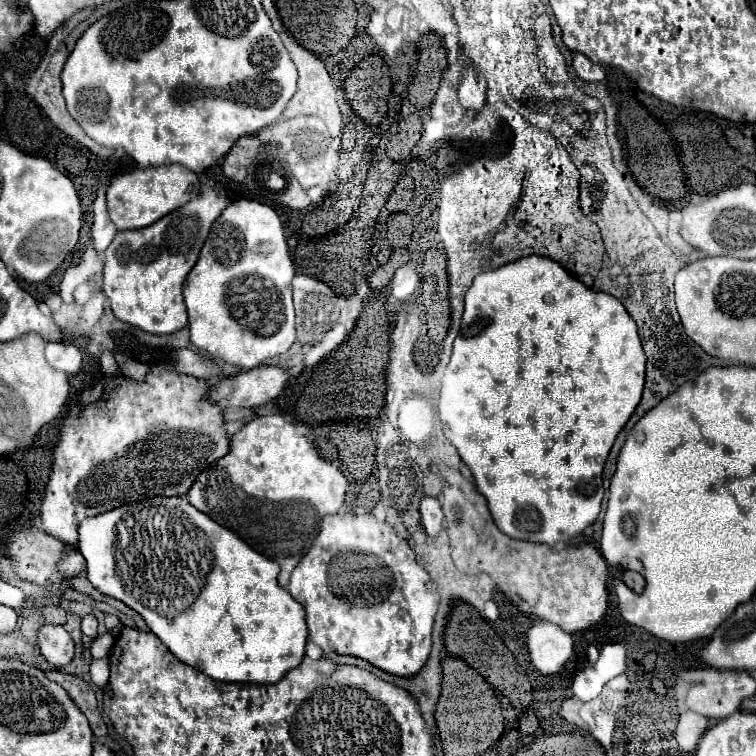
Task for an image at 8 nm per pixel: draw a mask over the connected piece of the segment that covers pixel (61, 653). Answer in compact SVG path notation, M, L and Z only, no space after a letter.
M44 625L38 635L38 647L46 661L56 669L66 667L74 657L74 641L60 625Z

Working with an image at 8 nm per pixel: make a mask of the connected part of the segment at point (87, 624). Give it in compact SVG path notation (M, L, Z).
M86 615L82 619L82 631L84 631L84 635L88 635L90 639L94 639L96 637L96 629L98 629L98 619L94 615Z

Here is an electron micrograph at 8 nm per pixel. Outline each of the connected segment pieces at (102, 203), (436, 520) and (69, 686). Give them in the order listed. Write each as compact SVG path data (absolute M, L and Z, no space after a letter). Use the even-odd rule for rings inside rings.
M102 187L98 191L98 197L94 201L94 225L92 225L92 241L94 241L94 249L98 253L106 251L108 245L112 243L114 235L116 235L116 225L110 221L108 211L106 211L106 187Z
M422 497L420 515L422 515L422 525L424 525L426 533L436 537L440 533L440 529L442 529L442 521L444 521L440 501L436 497Z
M46 671L46 677L50 681L56 681L58 685L62 685L68 695L72 697L72 701L80 707L80 711L88 717L92 733L96 737L104 737L106 735L106 723L102 719L102 713L98 709L98 701L96 701L96 691L90 683L86 683L84 679L76 677L76 675L68 675L62 671Z

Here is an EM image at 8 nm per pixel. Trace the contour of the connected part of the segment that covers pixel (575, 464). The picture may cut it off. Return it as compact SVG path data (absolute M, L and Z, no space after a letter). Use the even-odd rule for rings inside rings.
M530 255L514 263L506 263L494 271L480 273L474 279L472 287L466 293L462 329L454 339L452 357L444 373L444 385L440 393L440 417L448 441L458 449L460 459L470 467L476 489L486 497L492 519L502 533L506 533L512 539L546 543L554 547L558 541L568 543L574 535L582 533L588 525L592 525L598 519L602 509L602 497L604 497L602 469L608 451L616 441L616 435L620 433L620 429L626 425L636 405L640 403L640 395L644 389L644 369L646 369L646 357L642 351L642 343L638 339L636 323L628 315L624 305L608 293L600 293L582 285L582 281L570 275L560 263L548 257Z

